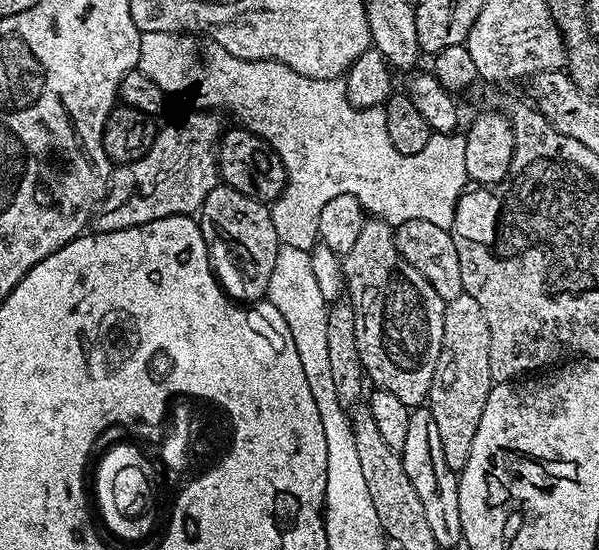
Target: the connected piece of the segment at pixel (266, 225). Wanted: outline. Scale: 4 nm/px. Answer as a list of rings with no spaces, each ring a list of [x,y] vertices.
[[[220,183],[205,195],[197,220],[207,244],[211,270],[223,286],[224,293],[236,303],[262,302],[267,295],[269,275],[273,275],[273,263],[277,263],[280,247],[270,208],[264,202],[241,195],[241,191]]]

